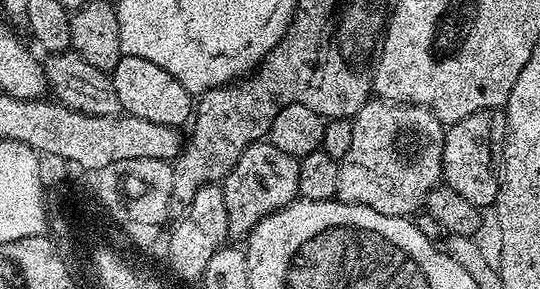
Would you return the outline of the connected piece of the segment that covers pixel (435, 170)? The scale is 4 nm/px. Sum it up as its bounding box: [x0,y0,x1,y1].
[336,97,446,218]

